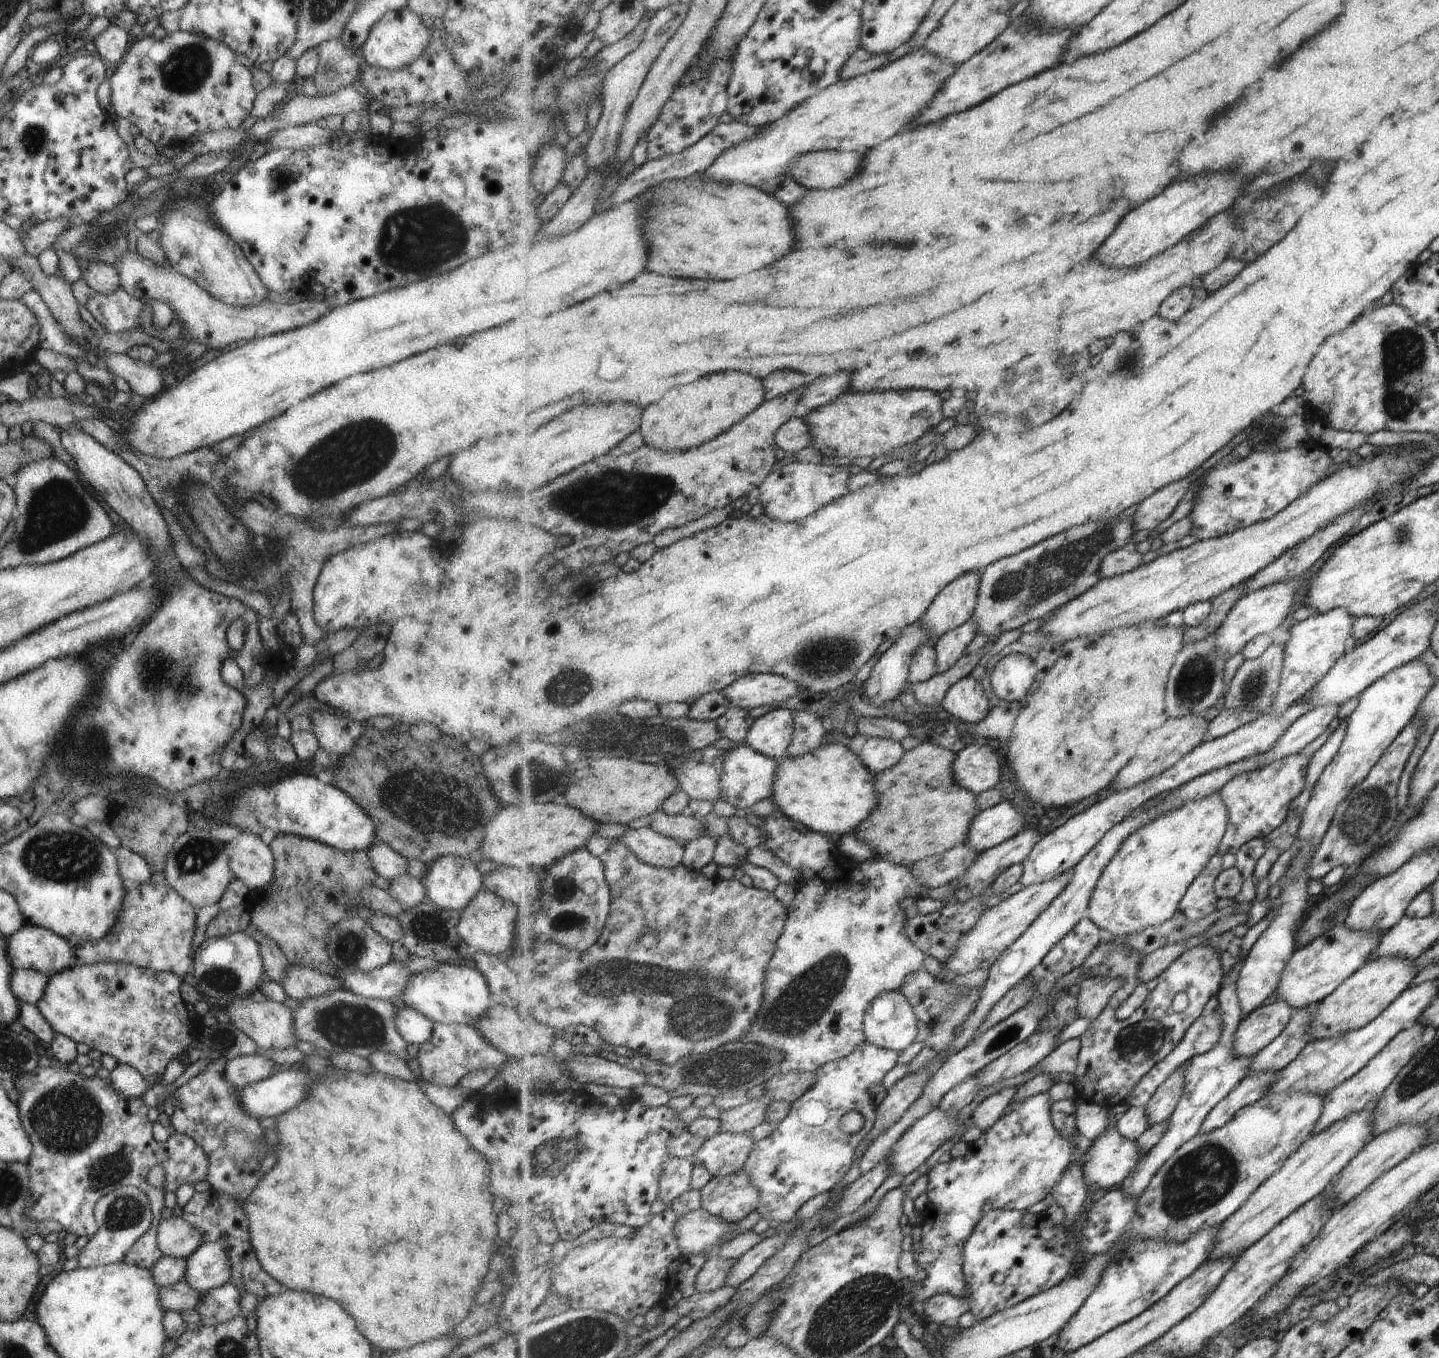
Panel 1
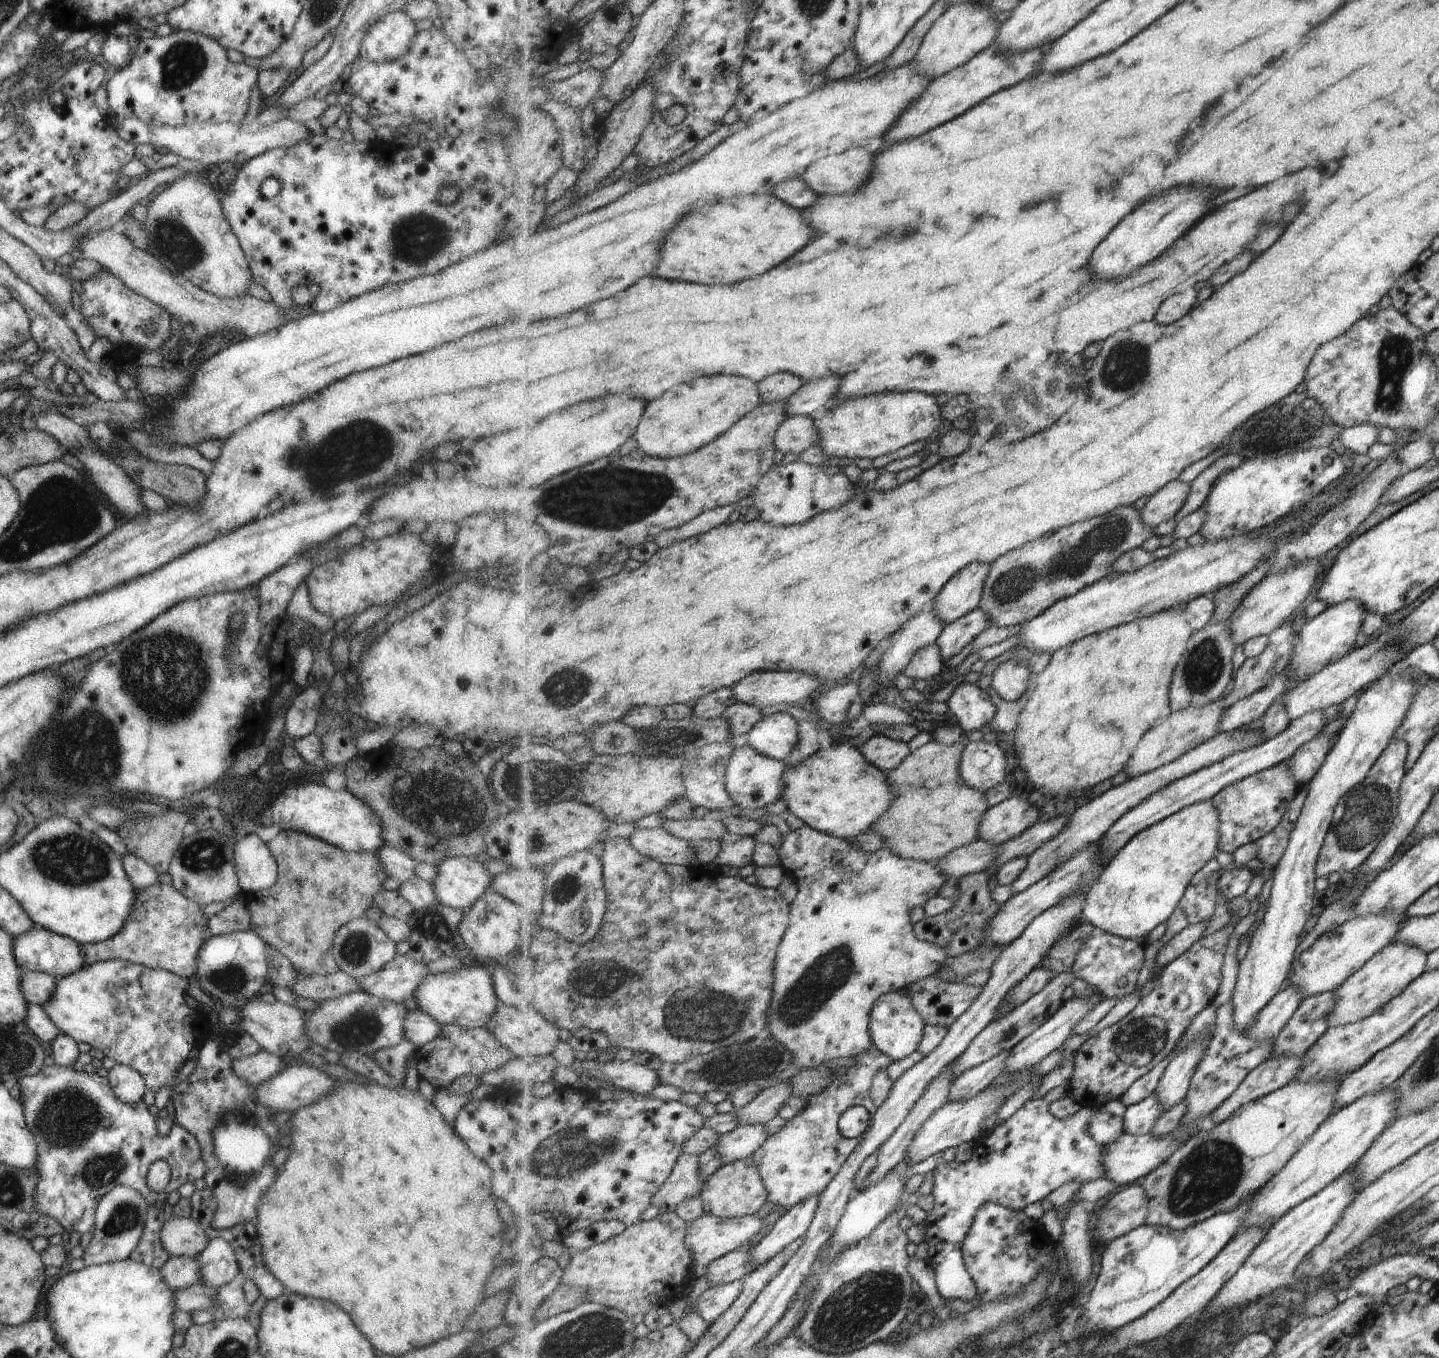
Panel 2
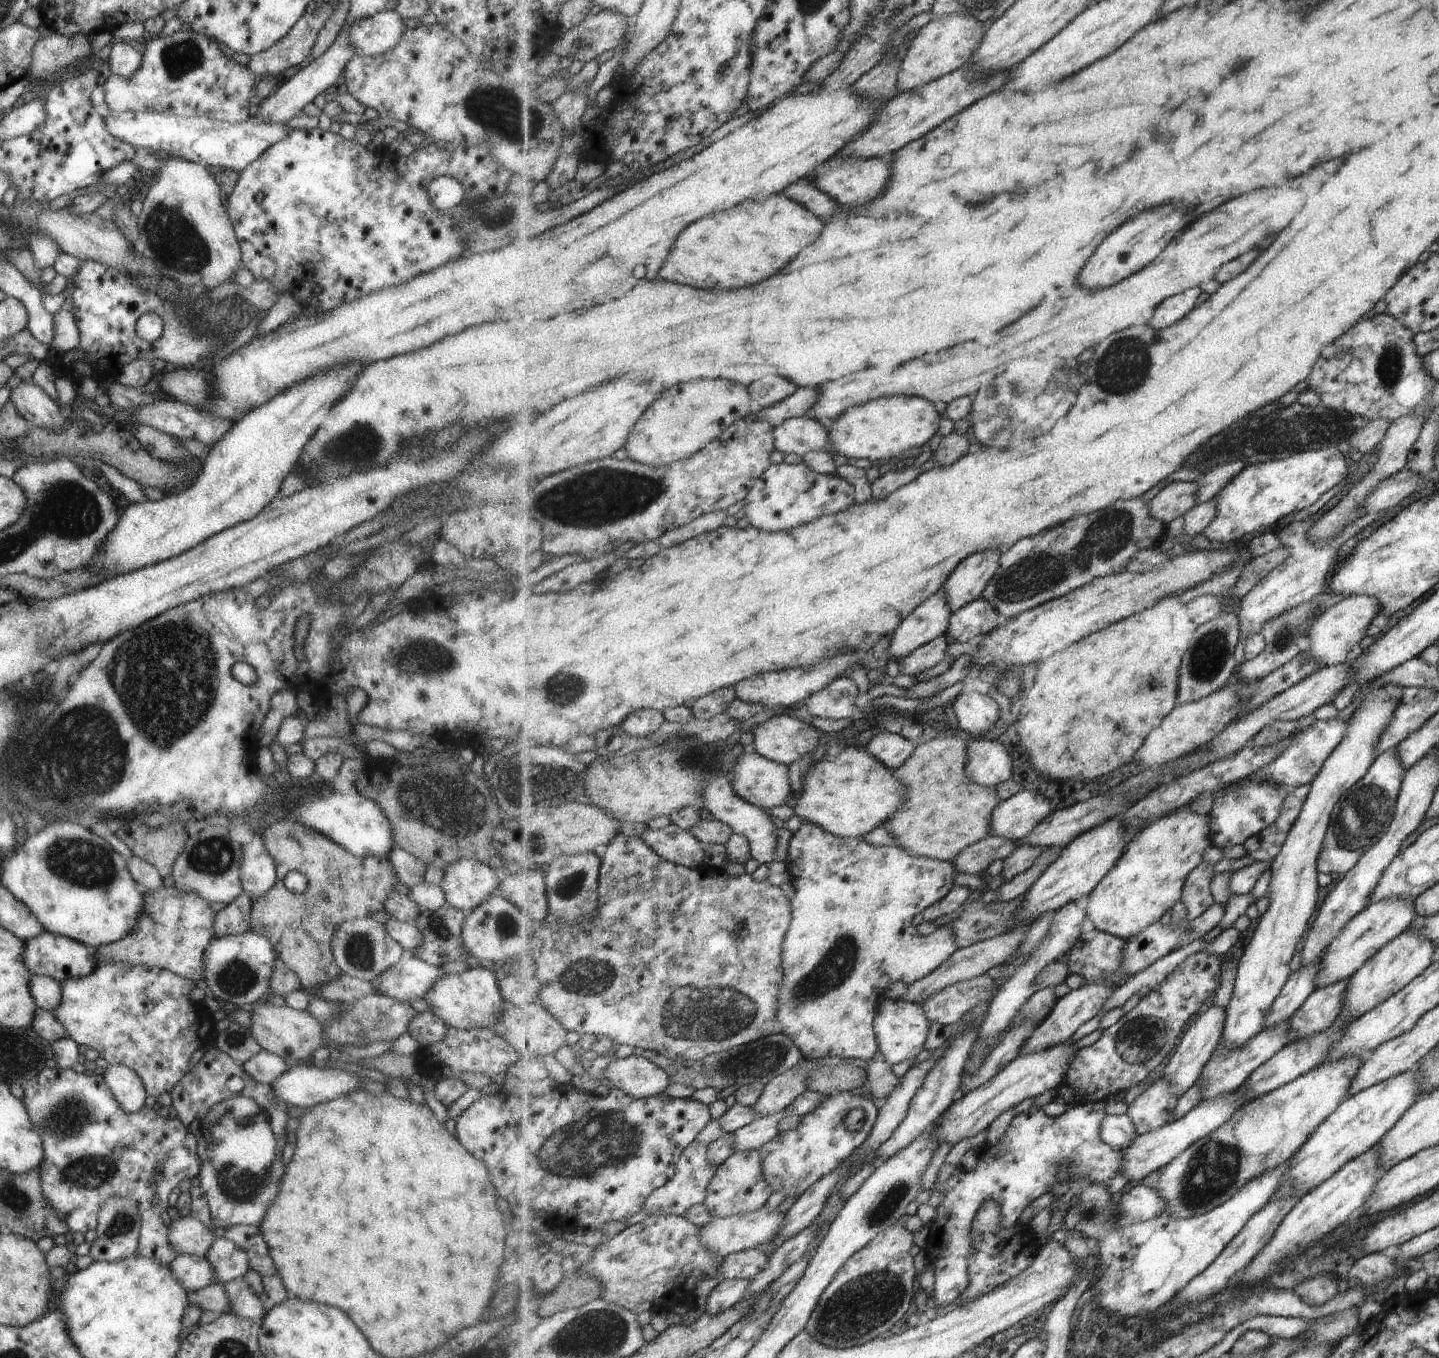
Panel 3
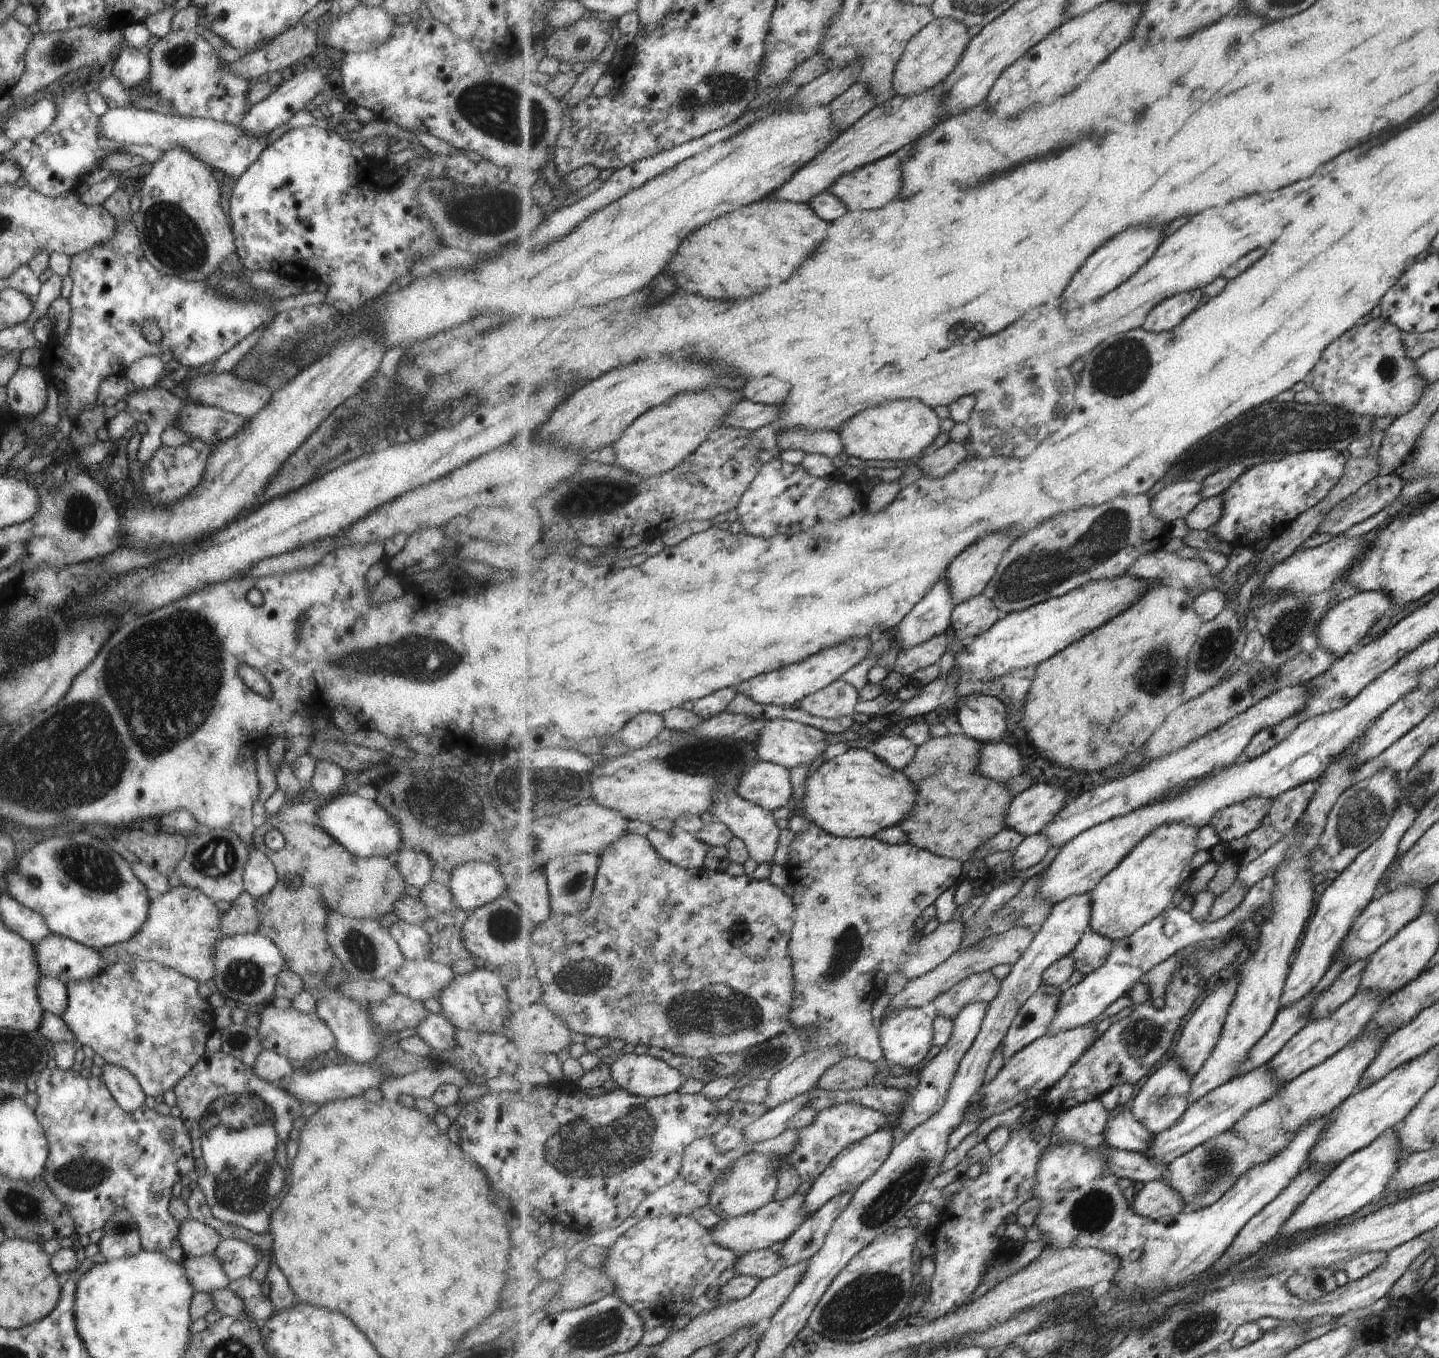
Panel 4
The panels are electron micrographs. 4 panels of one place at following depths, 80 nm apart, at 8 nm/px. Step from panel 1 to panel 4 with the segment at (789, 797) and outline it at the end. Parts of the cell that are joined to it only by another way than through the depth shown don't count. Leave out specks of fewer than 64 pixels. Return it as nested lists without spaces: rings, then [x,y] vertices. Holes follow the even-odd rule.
[[[849,749],[843,755],[819,763],[807,780],[807,798],[805,808],[794,811],[799,817],[805,817],[810,822],[825,828],[830,834],[842,838],[870,838],[873,839],[891,826],[903,824],[911,816],[918,805],[919,794],[917,784],[914,784],[899,769],[894,769],[869,750]]]

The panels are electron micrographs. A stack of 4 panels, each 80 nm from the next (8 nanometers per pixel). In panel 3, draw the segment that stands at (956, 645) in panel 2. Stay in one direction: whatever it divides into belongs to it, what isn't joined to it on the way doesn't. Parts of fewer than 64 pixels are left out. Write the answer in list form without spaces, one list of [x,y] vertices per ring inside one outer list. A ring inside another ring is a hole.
[[[979,599],[953,614],[947,637],[950,643],[969,642],[979,634],[988,635],[1007,621],[987,599]]]

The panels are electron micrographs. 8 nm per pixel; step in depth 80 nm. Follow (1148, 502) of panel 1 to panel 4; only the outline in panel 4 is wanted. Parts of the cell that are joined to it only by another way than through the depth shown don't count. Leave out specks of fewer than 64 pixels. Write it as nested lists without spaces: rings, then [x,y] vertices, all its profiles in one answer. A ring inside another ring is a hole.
[[[1179,481],[1178,483],[1171,483],[1152,498],[1154,514],[1168,524],[1178,518],[1185,519],[1204,500],[1201,496],[1201,490],[1203,490],[1201,482]]]

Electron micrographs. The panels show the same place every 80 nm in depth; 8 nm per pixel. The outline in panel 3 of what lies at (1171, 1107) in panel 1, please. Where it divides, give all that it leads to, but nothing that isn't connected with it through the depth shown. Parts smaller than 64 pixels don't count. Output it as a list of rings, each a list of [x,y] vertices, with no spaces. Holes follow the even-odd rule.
[[[1212,1004],[1205,1012],[1197,1015],[1195,1022],[1183,1034],[1181,1042],[1175,1048],[1175,1053],[1162,1074],[1163,1078],[1171,1084],[1175,1097],[1182,1097],[1189,1088],[1195,1086],[1195,1082],[1199,1080],[1207,1062],[1213,1058],[1226,1026],[1227,1009]]]

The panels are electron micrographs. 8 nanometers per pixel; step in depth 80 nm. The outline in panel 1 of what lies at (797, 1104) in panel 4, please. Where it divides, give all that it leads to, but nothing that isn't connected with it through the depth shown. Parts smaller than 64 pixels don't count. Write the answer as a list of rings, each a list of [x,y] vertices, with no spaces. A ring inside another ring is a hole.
[[[750,1132],[721,1133],[706,1139],[690,1159],[704,1165],[714,1177],[724,1177],[746,1166],[756,1142]]]

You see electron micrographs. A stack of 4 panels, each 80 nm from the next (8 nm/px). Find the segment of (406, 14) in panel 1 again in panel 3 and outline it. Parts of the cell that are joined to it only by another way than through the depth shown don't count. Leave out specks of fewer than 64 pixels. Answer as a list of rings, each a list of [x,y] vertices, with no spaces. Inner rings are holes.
[[[389,9],[352,21],[347,36],[354,54],[377,57],[394,47],[406,28],[402,19]]]

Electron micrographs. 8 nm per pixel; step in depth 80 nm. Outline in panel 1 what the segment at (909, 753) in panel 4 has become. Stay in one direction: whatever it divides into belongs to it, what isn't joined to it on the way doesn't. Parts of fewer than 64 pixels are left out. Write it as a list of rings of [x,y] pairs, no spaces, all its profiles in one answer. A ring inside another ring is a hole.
[[[875,737],[866,739],[858,757],[876,775],[898,763],[905,752],[897,741]]]

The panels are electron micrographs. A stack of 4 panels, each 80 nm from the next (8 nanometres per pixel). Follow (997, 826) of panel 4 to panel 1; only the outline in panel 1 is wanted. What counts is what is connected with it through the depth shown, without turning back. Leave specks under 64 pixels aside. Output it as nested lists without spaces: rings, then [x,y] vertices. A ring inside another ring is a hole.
[[[926,741],[906,751],[898,763],[874,776],[878,805],[868,818],[864,818],[862,824],[849,834],[853,834],[863,844],[868,844],[872,850],[871,858],[909,866],[943,854],[961,843],[966,844],[970,826],[981,811],[978,810],[977,795],[959,787],[955,782],[952,771],[955,759],[955,753]]]

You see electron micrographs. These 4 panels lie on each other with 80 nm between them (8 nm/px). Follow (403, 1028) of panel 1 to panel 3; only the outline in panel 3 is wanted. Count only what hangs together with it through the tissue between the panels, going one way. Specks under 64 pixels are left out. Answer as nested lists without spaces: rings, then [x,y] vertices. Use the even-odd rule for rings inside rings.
[[[429,1011],[417,1013],[407,1024],[406,1033],[417,1042],[421,1048],[431,1046],[445,1038],[447,1026],[437,1016]]]

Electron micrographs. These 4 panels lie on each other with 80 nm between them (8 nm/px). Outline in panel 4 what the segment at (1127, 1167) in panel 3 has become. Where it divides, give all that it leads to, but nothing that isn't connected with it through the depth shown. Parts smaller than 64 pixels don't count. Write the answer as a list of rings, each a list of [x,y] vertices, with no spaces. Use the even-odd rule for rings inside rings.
[[[1263,1064],[1253,1072],[1244,1076],[1235,1077],[1229,1083],[1218,1087],[1198,1102],[1191,1103],[1190,1109],[1173,1128],[1155,1135],[1151,1142],[1151,1148],[1144,1154],[1148,1158],[1155,1158],[1155,1162],[1171,1165],[1175,1160],[1191,1153],[1191,1150],[1206,1144],[1221,1134],[1230,1133],[1245,1117],[1249,1110],[1263,1106],[1263,1102],[1269,1102],[1271,1098],[1282,1092],[1287,1082],[1279,1082],[1279,1076],[1271,1066]]]

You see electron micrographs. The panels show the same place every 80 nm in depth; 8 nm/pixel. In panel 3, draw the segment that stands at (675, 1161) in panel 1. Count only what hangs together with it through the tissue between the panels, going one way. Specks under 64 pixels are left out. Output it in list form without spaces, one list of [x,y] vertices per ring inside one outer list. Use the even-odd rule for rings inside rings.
[[[691,1144],[682,1154],[679,1160],[675,1176],[666,1185],[655,1190],[646,1200],[645,1210],[649,1210],[649,1216],[653,1215],[683,1215],[693,1205],[704,1204],[708,1193],[708,1186],[721,1164],[709,1164],[707,1152],[710,1144]]]

